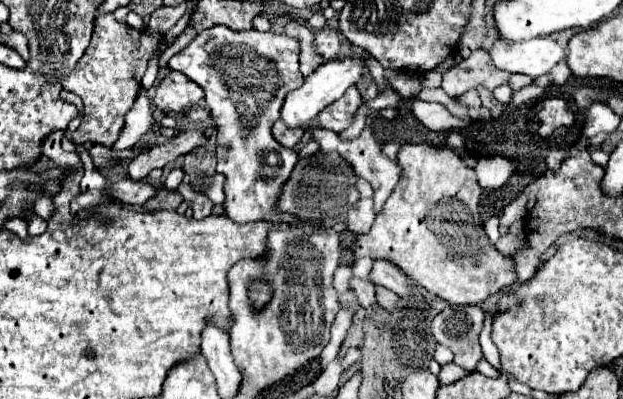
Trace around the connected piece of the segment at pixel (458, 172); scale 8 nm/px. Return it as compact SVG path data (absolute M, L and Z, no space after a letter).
M406 144L400 148L396 162L402 168L400 180L392 196L382 206L370 232L358 234L350 246L354 258L372 258L392 262L408 278L428 292L448 300L450 304L480 304L484 298L496 294L508 284L516 284L514 262L502 256L488 244L488 236L482 228L478 204L482 188L478 184L474 168L470 168L462 156L450 148L436 148L430 144Z

